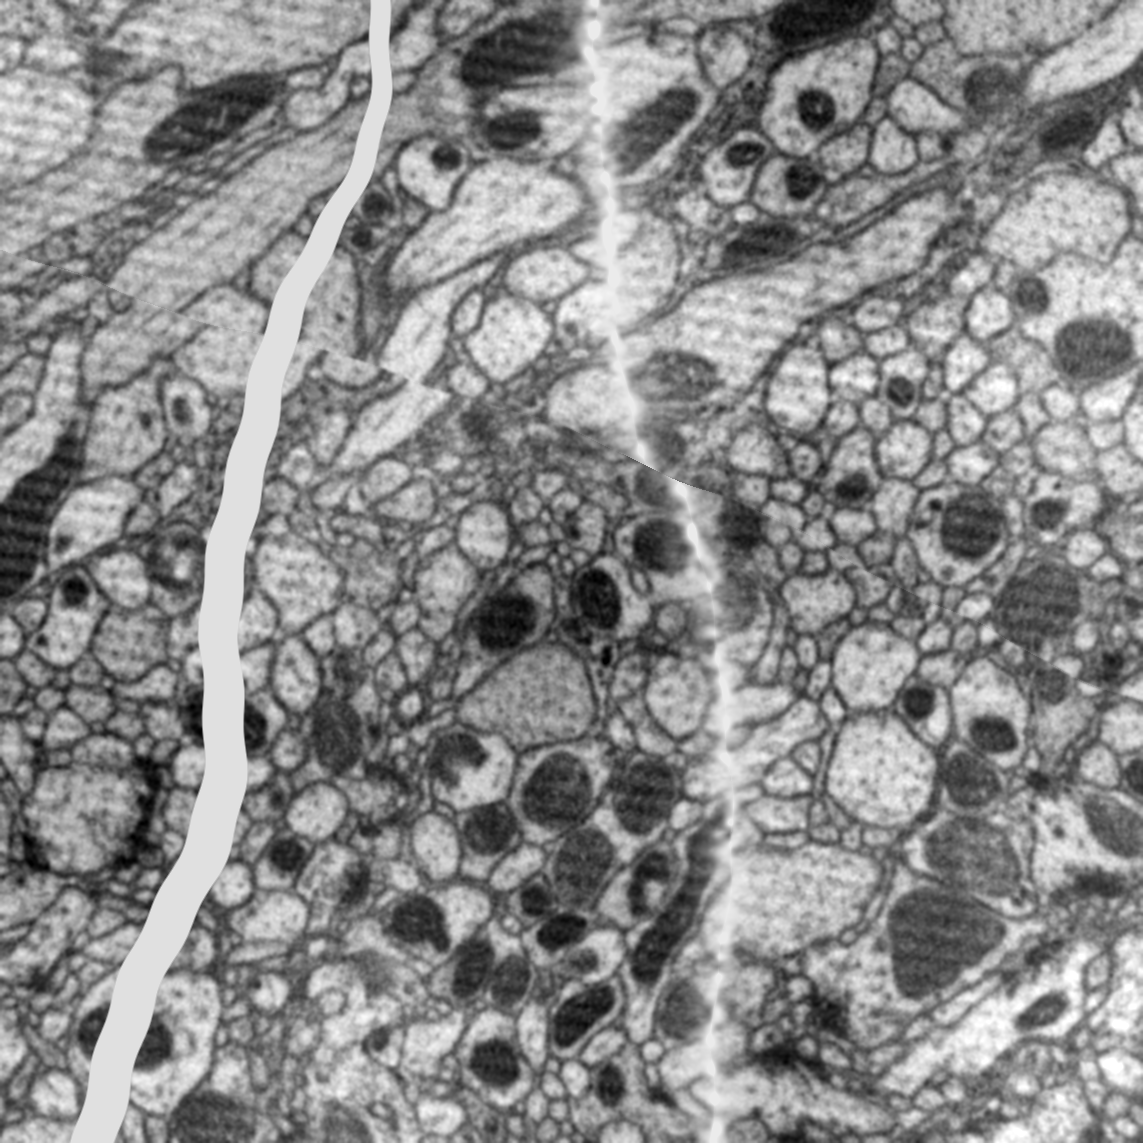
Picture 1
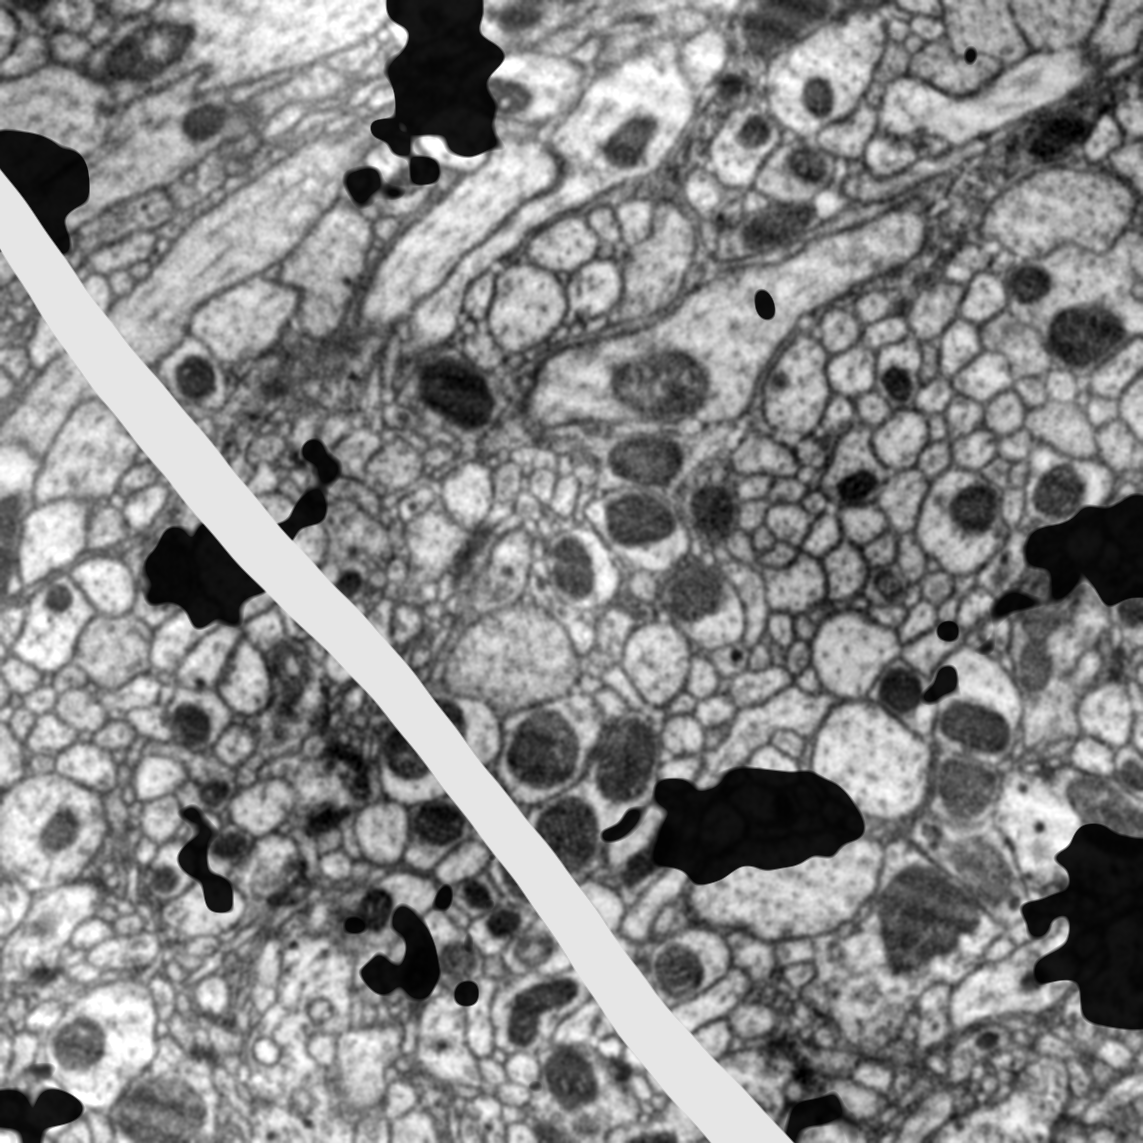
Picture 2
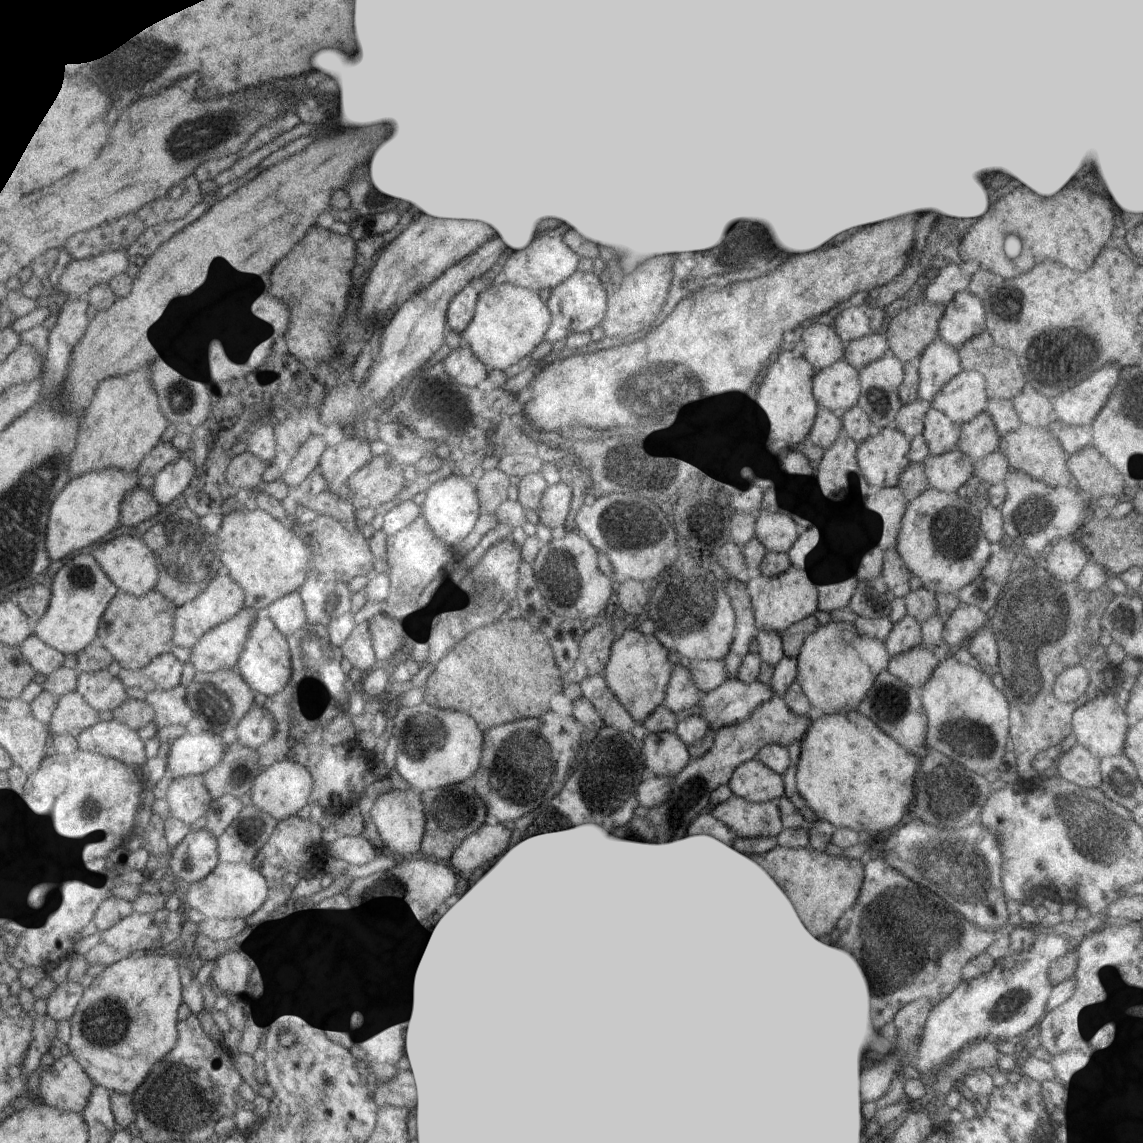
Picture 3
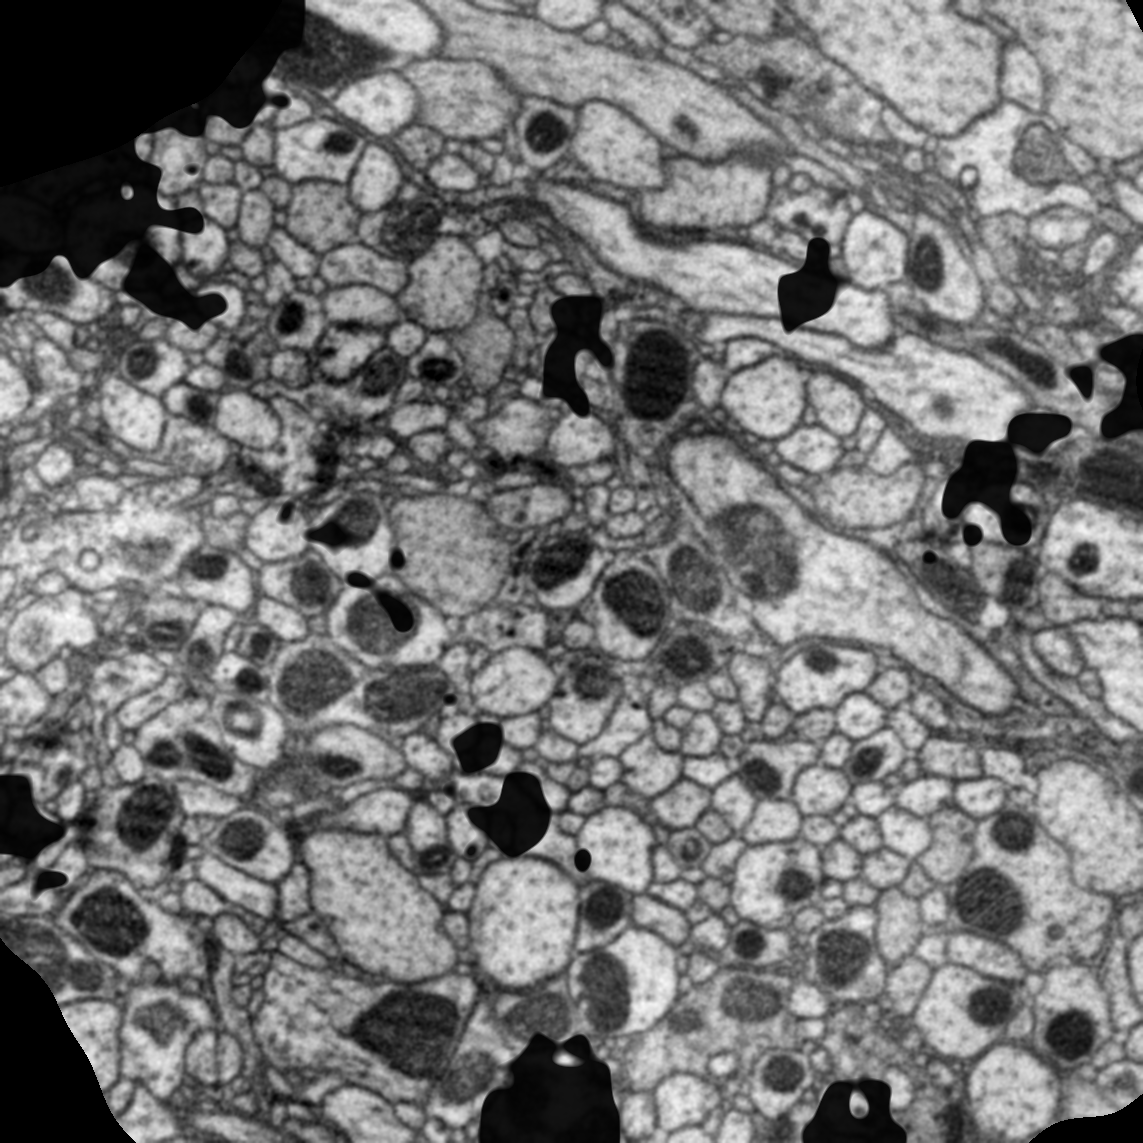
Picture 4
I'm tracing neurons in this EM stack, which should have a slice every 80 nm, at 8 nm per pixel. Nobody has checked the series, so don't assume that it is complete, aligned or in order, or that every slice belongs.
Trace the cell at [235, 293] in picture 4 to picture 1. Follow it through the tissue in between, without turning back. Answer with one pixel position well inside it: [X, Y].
[194, 766]

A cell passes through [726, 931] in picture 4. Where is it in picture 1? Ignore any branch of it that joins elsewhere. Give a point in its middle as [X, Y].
[972, 611]

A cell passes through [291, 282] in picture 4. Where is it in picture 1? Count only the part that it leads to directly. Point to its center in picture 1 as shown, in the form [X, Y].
[163, 722]

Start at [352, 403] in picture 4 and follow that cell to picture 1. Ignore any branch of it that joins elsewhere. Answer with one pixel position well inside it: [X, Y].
[340, 731]

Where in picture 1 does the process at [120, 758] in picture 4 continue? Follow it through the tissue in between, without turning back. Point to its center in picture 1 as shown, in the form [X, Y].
[575, 1078]

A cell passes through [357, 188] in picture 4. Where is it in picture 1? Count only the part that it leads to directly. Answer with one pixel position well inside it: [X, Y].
[124, 577]

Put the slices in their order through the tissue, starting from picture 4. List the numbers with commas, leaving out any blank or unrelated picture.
4, 2, 3, 1

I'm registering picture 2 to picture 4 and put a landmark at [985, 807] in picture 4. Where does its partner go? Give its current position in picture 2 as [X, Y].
[994, 296]

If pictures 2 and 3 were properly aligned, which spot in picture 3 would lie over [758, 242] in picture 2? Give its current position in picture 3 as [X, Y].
[739, 258]

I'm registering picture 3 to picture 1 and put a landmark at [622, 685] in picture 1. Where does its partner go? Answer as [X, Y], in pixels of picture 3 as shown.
[583, 662]

